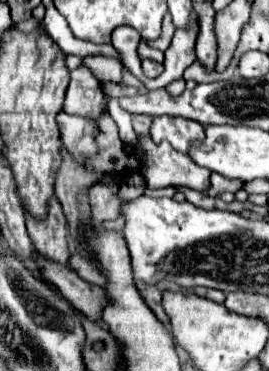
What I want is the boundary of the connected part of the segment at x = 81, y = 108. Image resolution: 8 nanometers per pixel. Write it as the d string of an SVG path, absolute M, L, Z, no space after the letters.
M85 65L73 69L65 97L65 113L97 121L105 109L105 97L93 73Z

